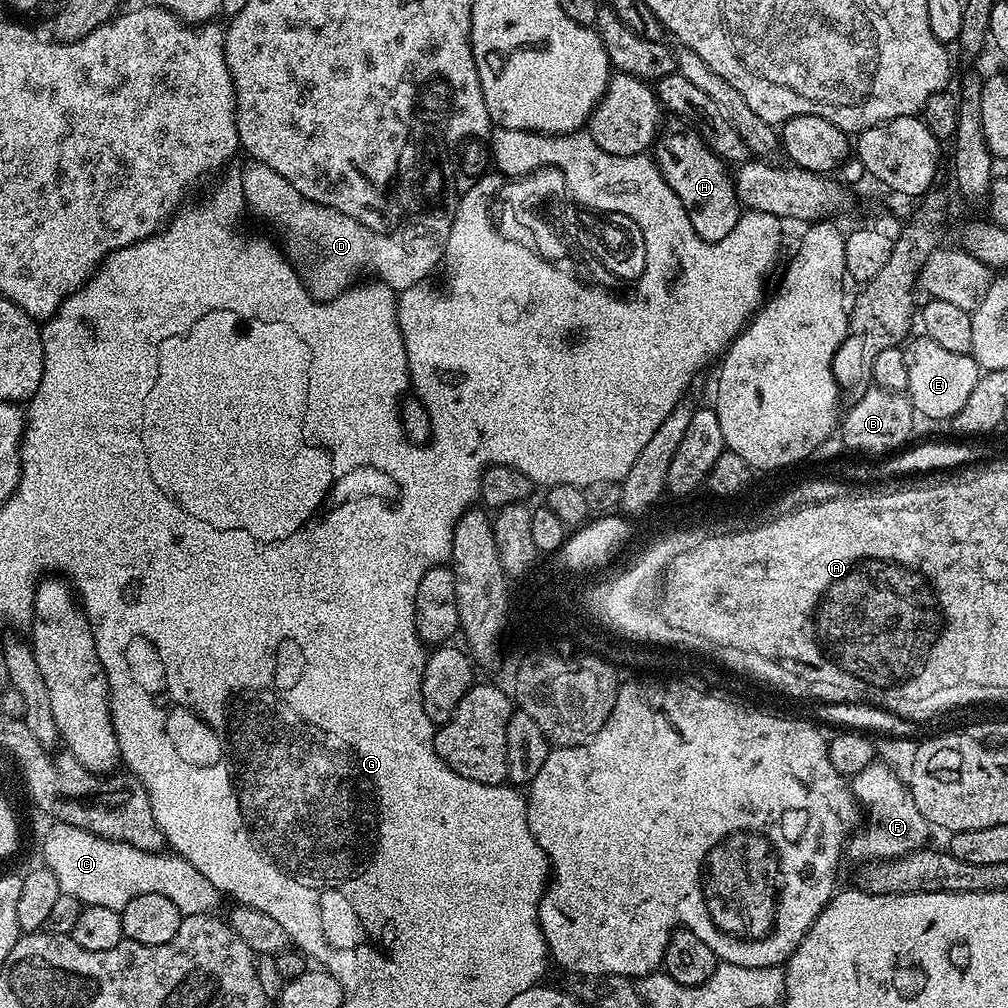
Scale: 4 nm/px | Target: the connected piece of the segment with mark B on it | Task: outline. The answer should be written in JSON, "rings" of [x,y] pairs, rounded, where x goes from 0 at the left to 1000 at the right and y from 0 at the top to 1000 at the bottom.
{"rings":[[[862,384],[857,394],[836,410],[831,421],[831,434],[845,450],[858,448],[861,454],[873,454],[888,449],[902,439],[905,433],[905,420],[911,417],[911,410],[905,398],[896,389],[880,389],[878,385]]]}

